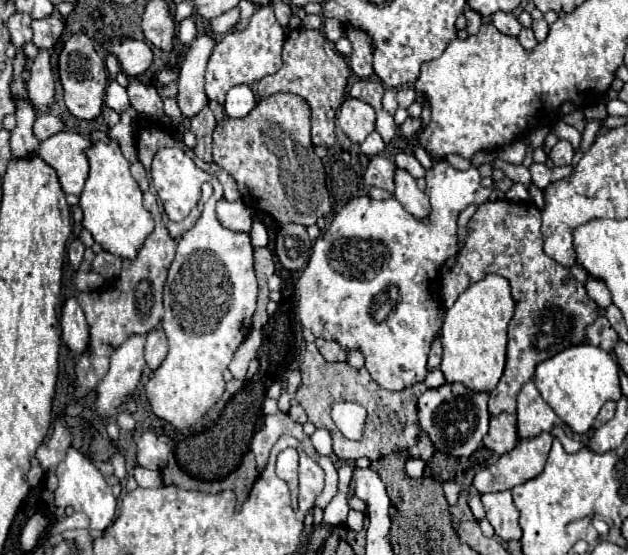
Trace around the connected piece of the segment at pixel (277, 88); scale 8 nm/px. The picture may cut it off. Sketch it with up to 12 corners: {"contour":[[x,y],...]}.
{"contour":[[293,29],[259,97],[301,95],[313,145],[333,147],[349,67],[321,31]]}

